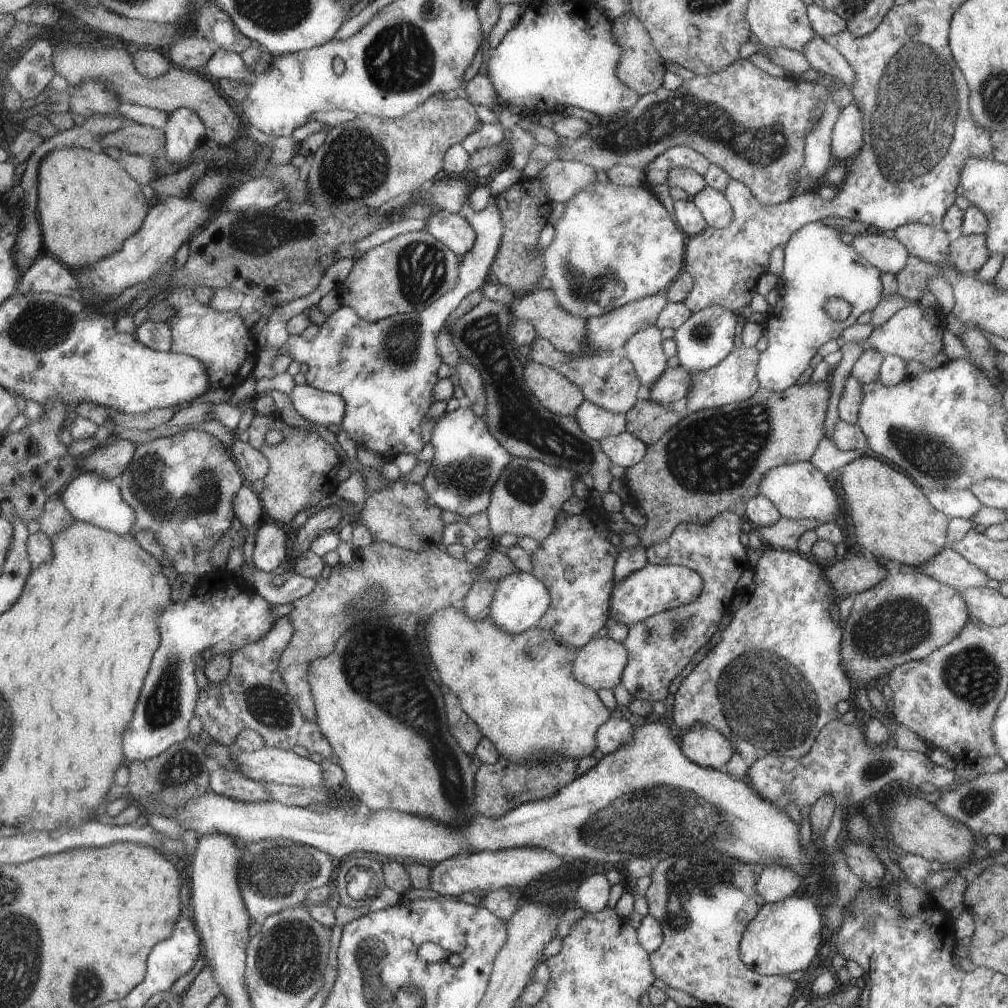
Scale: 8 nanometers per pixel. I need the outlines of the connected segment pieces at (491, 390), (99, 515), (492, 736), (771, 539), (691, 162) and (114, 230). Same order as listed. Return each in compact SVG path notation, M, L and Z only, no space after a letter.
M483 299L452 326L452 337L458 353L478 370L484 380L484 416L490 432L513 457L535 459L555 468L566 468L580 477L590 474L594 479L594 490L601 495L610 492L613 480L610 474L612 464L605 452L602 452L600 442L586 436L573 416L560 416L549 412L524 382L522 364L518 362L512 336L508 332L512 322L516 320L506 306Z
M96 470L92 472L80 471L79 476L74 478L73 483L66 488L65 492L62 492L60 498L73 519L94 524L96 527L121 536L133 535L138 544L142 544L144 550L148 550L154 557L164 558L164 550L162 550L164 546L160 546L160 542L156 542L152 532L142 532L142 530L132 532L136 512L122 498L120 487L116 486L110 479L102 478Z
M460 605L434 612L424 625L428 648L440 680L461 701L461 708L480 726L484 738L493 742L501 756L516 764L528 764L539 752L557 752L566 758L580 760L592 756L594 734L610 720L610 710L600 702L598 694L573 677L574 658L579 650L556 641L552 632L537 627L522 634L508 634L490 618L472 620Z
M781 517L777 524L768 527L755 527L754 531L774 549L799 552L797 546L799 538L805 531L814 530L820 523L814 519L792 520Z
M674 146L674 148L668 148L666 152L662 152L660 156L656 156L650 162L650 168L666 170L666 172L674 168L689 169L704 177L710 168L710 163L701 153L695 152L693 149Z
M76 146L54 148L48 152L38 168L37 216L41 227L44 253L57 259L74 272L96 264L98 260L118 252L126 238L140 230L145 221L148 206L138 182L134 182L124 168L118 166L101 149L84 149Z

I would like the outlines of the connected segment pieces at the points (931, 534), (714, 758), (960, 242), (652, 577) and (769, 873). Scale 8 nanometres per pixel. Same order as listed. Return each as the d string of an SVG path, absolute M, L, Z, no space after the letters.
M871 454L846 464L838 482L850 510L856 542L867 555L918 568L946 550L948 518L933 508L925 491L900 469Z
M701 725L684 730L680 744L690 761L720 771L725 771L726 762L736 753L728 737L724 738L718 730Z
M955 234L950 241L950 266L954 266L960 274L978 273L990 259L991 253L986 248L985 234Z
M652 565L632 572L624 580L615 582L612 599L610 600L609 618L632 628L634 624L648 619L650 616L678 608L684 604L691 604L704 591L702 578L688 568L678 565Z
M768 864L757 877L757 892L765 903L775 904L792 896L802 886L803 878L792 868Z

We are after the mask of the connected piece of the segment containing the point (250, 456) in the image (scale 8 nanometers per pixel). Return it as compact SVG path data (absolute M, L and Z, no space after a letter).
M235 441L230 448L237 461L238 468L245 474L246 480L253 484L269 472L268 460L249 443Z

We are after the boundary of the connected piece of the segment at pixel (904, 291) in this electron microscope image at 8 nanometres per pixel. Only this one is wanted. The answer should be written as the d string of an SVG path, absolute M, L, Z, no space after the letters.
M909 256L906 267L896 274L898 293L901 298L908 300L911 305L919 303L920 296L928 291L930 270L928 264L916 256Z

